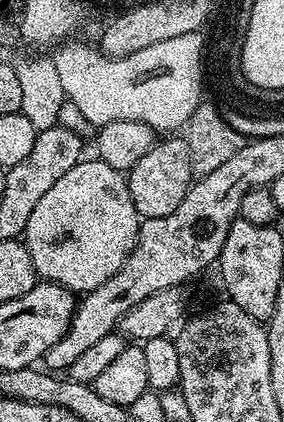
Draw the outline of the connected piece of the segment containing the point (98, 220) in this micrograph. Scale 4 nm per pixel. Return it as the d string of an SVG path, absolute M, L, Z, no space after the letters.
M82 159L46 195L26 223L22 240L34 259L40 281L53 281L71 293L83 295L102 287L134 251L140 213L130 199L128 178L99 159Z

